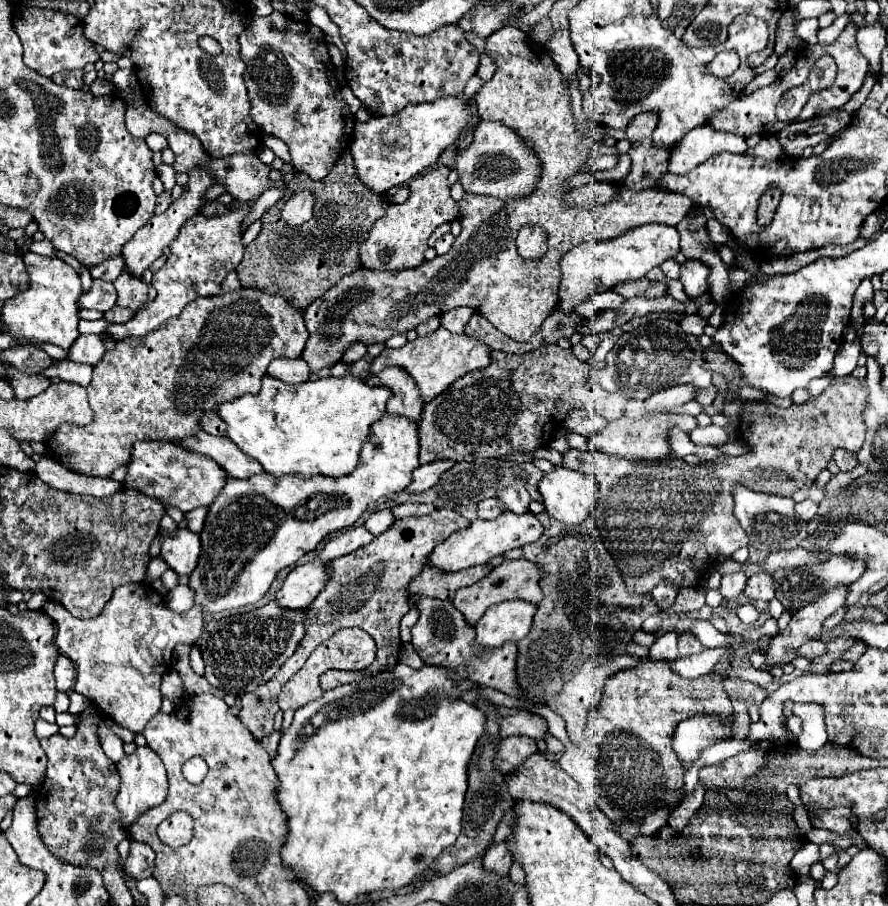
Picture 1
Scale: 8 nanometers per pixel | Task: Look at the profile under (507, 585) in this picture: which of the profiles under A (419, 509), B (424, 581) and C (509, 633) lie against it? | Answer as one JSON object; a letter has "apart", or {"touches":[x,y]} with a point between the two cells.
{"A":"apart","B":{"touches":[470,586]},"C":{"touches":[505,600]}}

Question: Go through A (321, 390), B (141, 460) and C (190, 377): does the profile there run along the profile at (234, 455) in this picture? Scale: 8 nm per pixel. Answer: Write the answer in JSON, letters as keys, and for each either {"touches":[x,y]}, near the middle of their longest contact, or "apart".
{"A":{"touches":[245,454]},"B":{"touches":[204,455]},"C":{"touches":[188,436]}}

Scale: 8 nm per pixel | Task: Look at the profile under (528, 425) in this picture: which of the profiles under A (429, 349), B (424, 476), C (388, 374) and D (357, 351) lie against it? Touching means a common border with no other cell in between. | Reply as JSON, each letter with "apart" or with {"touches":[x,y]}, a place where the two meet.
{"A":{"touches":[461,377]},"B":{"touches":[437,460]},"C":{"touches":[421,413]},"D":"apart"}

